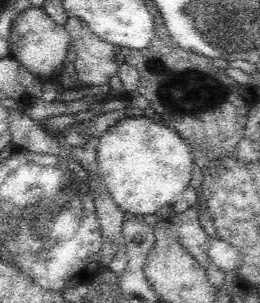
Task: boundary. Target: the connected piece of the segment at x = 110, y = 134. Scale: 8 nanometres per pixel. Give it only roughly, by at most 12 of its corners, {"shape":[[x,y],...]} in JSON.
{"shape":[[136,112],[97,140],[116,205],[152,215],[189,187],[193,152]]}

